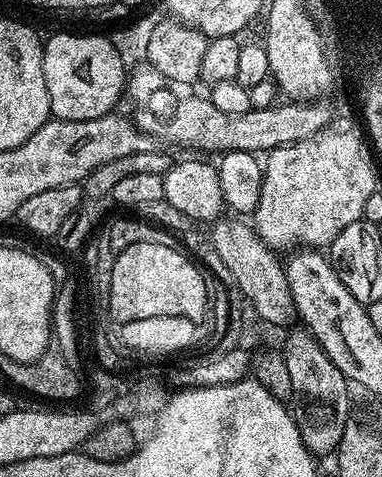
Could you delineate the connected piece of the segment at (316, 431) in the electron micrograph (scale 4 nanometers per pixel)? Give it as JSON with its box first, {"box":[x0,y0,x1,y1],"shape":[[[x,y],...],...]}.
{"box":[281,328,351,458],"shape":[[[295,328],[285,340],[281,358],[289,372],[294,395],[300,400],[301,410],[297,412],[296,424],[305,446],[317,458],[332,455],[341,442],[346,422],[351,417],[350,381],[345,379],[341,370],[333,365],[332,360],[321,346],[303,328]]]}

